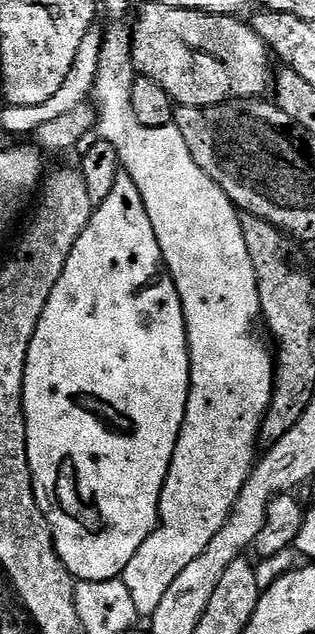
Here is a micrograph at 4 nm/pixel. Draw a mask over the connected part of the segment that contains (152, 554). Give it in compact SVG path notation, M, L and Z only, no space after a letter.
M124 24L107 27L101 46L97 80L92 93L97 109L95 133L101 141L114 144L121 167L132 177L134 184L138 184L138 192L142 192L146 216L150 216L150 224L154 224L154 236L158 236L164 269L172 277L182 302L190 352L190 392L186 416L180 429L180 438L168 453L170 461L159 494L158 520L152 534L134 554L120 577L130 592L137 615L150 618L178 574L204 553L218 534L257 463L260 425L272 399L274 358L269 347L267 350L256 335L256 322L258 326L261 321L258 280L246 248L246 236L242 236L240 214L226 192L222 192L222 188L218 188L218 184L214 184L214 180L210 180L210 176L206 176L206 172L194 164L194 156L190 156L190 148L186 148L186 140L182 140L182 132L178 132L174 124L146 128L139 123L131 103L138 77L132 62L132 32L127 25L120 25Z

